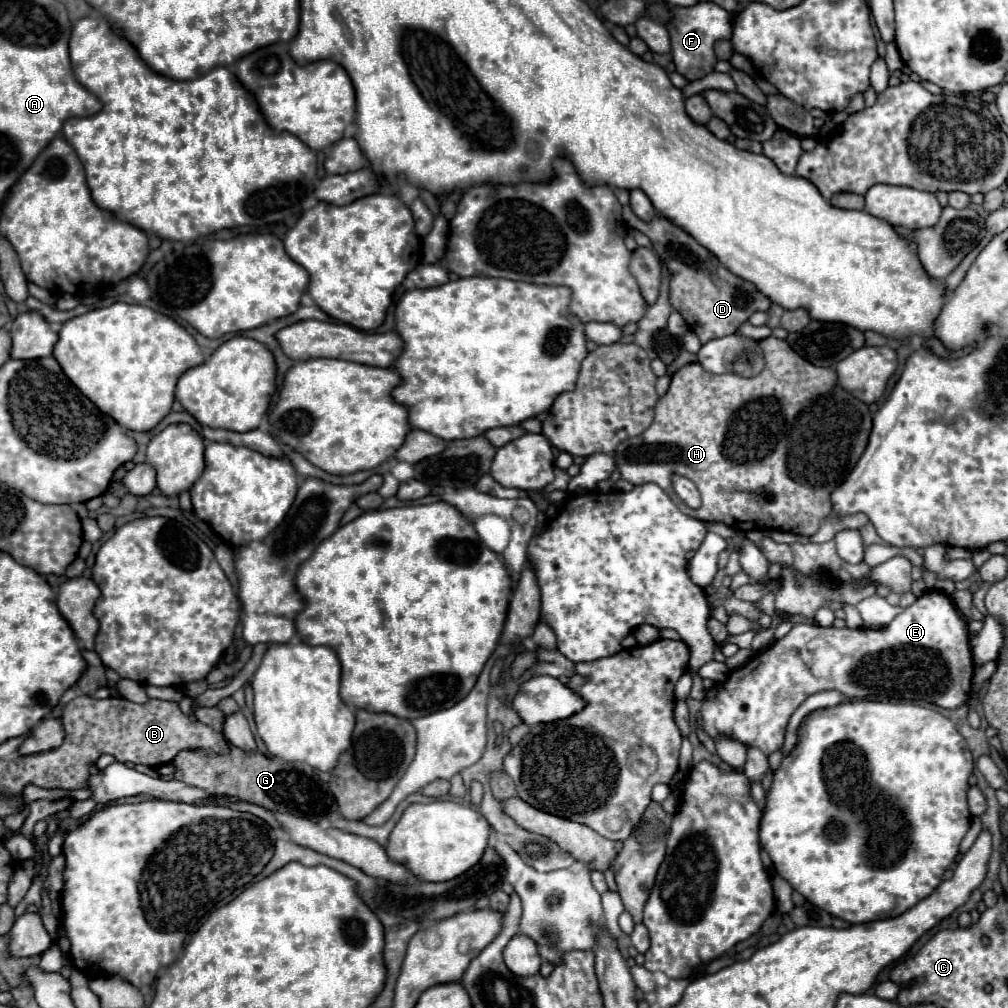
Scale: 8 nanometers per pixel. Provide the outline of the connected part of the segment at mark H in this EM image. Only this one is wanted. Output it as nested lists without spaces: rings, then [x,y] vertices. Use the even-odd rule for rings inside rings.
[[[767,337],[761,341],[761,351],[765,351],[765,367],[751,379],[737,373],[709,375],[697,363],[681,367],[673,375],[669,391],[657,401],[657,415],[651,427],[639,437],[621,443],[615,451],[615,463],[621,477],[629,483],[657,483],[683,513],[705,523],[725,523],[737,531],[775,529],[809,537],[819,531],[821,521],[829,515],[831,491],[843,483],[865,451],[871,433],[871,413],[863,401],[837,385],[837,375],[831,367],[807,363],[787,341]],[[809,413],[811,427],[797,425],[799,415]],[[673,475],[683,475],[695,483],[701,493],[699,509],[691,509],[679,499],[671,483]]]

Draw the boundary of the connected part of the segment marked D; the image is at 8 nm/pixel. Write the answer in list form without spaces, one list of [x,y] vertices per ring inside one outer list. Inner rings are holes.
[[[629,205],[623,207],[623,219],[627,225],[645,233],[651,239],[657,257],[665,263],[667,271],[671,273],[669,303],[675,311],[683,315],[685,323],[699,337],[701,343],[733,335],[737,327],[751,317],[751,313],[767,311],[771,307],[771,299],[767,295],[759,293],[753,283],[731,273],[725,265],[719,263],[717,257],[713,257],[709,249],[699,245],[689,233],[673,225],[669,219],[655,217],[651,221],[641,221],[637,219],[637,215],[633,215]],[[709,259],[711,259],[711,271],[709,271]]]

